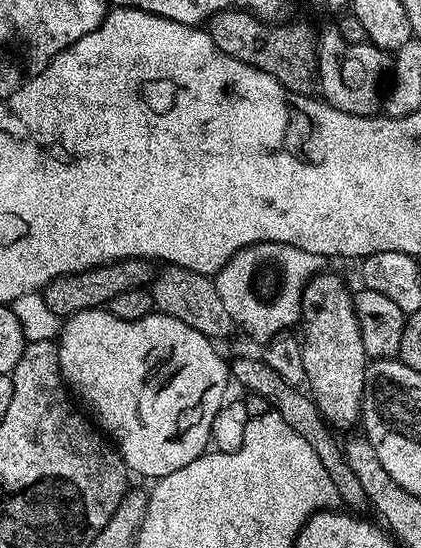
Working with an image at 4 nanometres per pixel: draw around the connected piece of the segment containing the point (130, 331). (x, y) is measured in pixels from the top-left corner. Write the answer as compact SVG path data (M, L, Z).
M108 308L84 310L64 319L59 341L57 342L62 378L74 391L77 389L81 393L82 400L97 413L98 419L96 418L96 421L100 423L103 430L103 425L105 425L106 431L104 430L104 433L115 443L115 449L121 455L121 459L125 461L125 467L134 475L142 474L143 477L149 478L148 480L156 480L163 476L171 476L171 472L179 472L179 468L183 468L186 462L202 453L205 447L201 446L207 445L209 437L213 434L213 421L217 418L217 398L223 397L225 389L231 386L230 363L228 361L224 362L221 359L220 352L213 346L216 345L210 338L203 336L203 332L195 332L195 328L190 328L188 324L183 324L183 320L175 320L175 316L154 312L143 316L142 319L125 320L113 315Z

